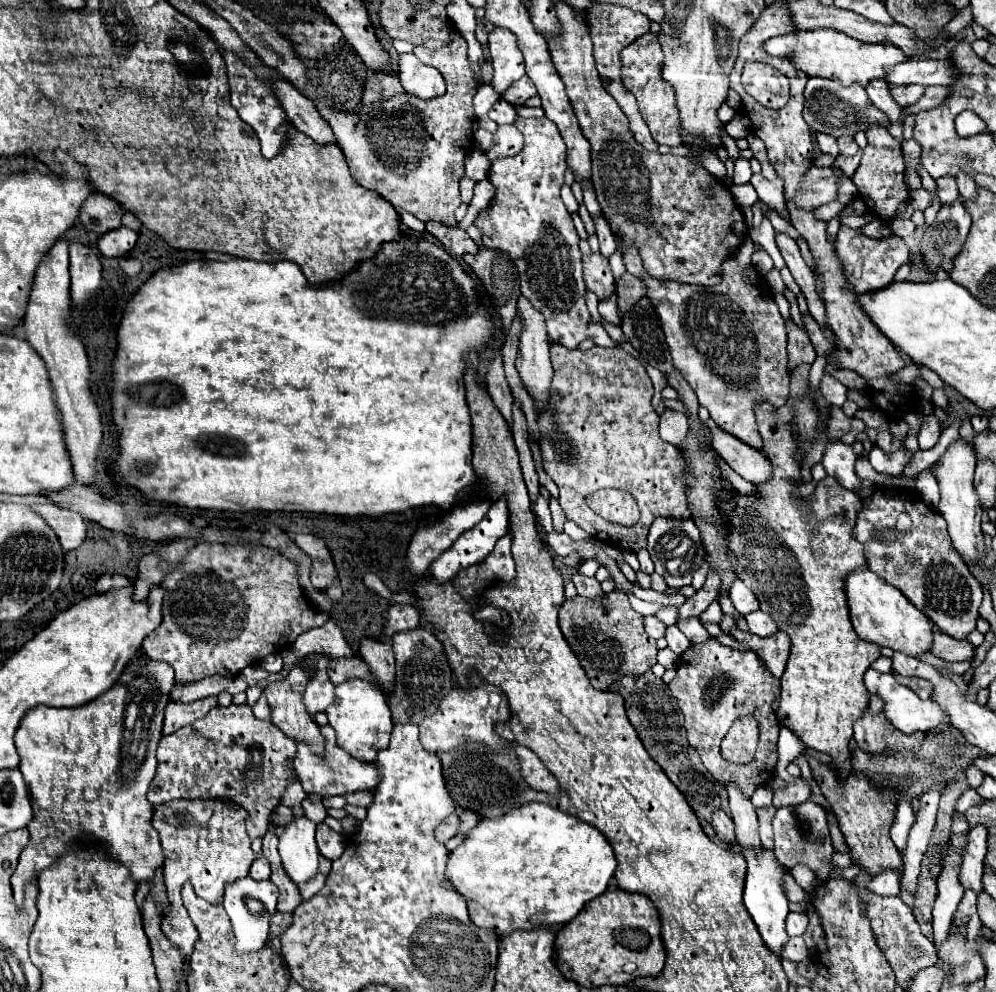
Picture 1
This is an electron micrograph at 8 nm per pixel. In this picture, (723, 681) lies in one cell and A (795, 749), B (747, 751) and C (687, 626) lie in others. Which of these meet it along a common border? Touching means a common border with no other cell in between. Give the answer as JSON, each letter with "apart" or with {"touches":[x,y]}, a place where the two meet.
{"A":{"touches":[777,751]},"B":{"touches":[757,742]},"C":{"touches":[701,642]}}

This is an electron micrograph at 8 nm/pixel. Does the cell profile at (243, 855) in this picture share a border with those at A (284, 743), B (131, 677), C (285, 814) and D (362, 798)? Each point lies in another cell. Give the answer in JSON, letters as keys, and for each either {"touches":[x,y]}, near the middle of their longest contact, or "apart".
{"A":{"touches":[206,798]},"B":{"touches":[159,836]},"C":"apart","D":"apart"}

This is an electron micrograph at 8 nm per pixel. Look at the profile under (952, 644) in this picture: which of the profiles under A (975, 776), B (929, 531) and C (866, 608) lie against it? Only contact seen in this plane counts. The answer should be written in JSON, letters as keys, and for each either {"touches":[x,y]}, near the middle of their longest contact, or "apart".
{"A":"apart","B":{"touches":[950,635]},"C":{"touches":[932,640]}}

